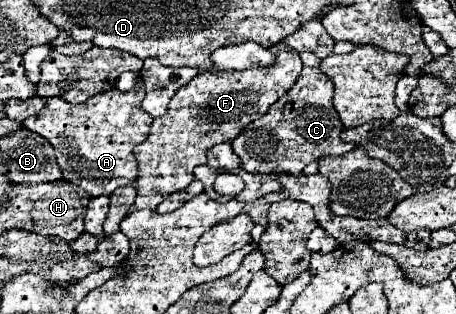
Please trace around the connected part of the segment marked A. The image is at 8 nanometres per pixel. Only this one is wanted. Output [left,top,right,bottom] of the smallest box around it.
[23,80,153,196]

